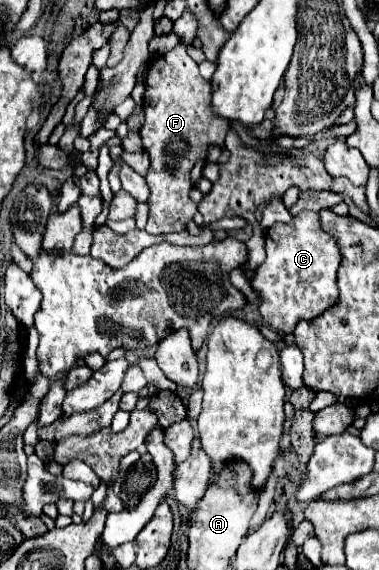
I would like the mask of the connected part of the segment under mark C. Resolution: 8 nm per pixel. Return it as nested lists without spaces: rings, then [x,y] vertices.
[[[302,211],[288,225],[272,225],[266,235],[266,261],[258,267],[252,287],[262,295],[260,315],[264,323],[280,333],[294,333],[298,321],[320,317],[338,301],[336,275],[342,253],[336,239],[320,227],[320,217],[314,211]]]

